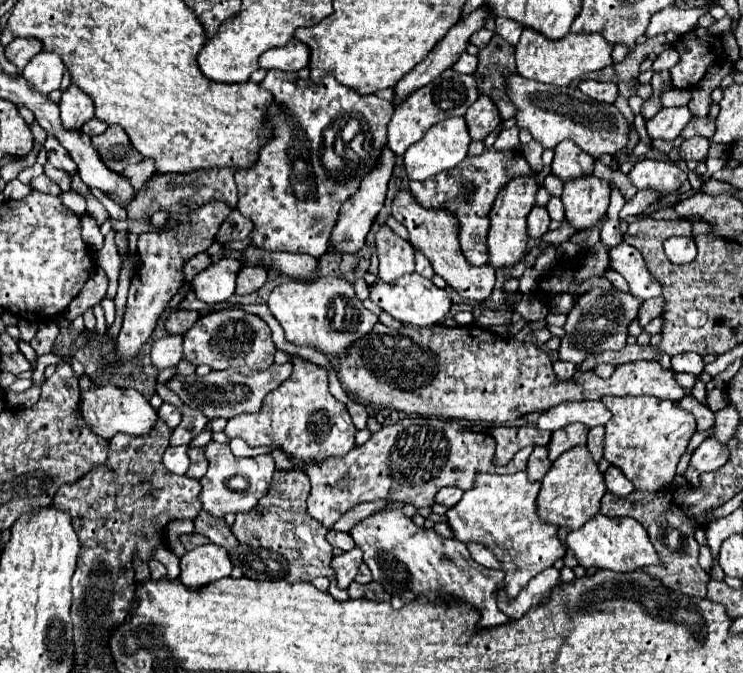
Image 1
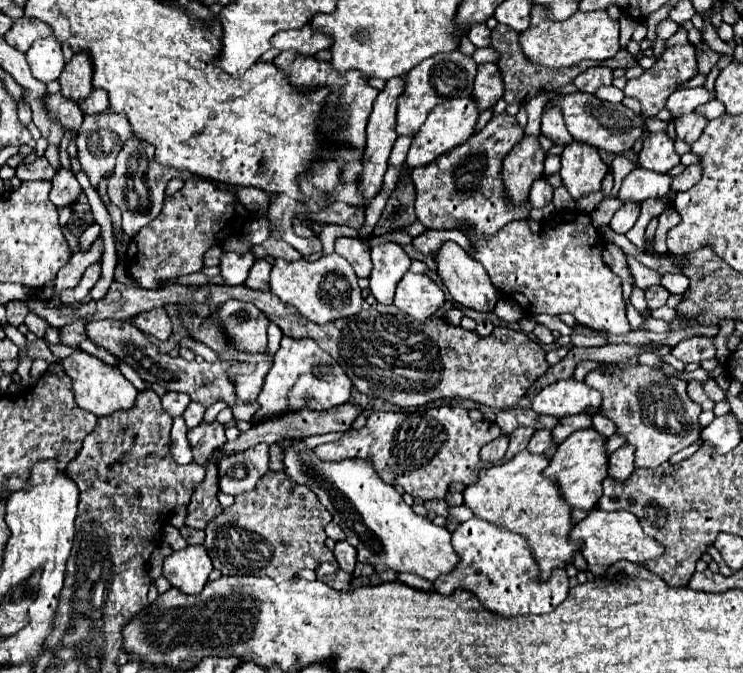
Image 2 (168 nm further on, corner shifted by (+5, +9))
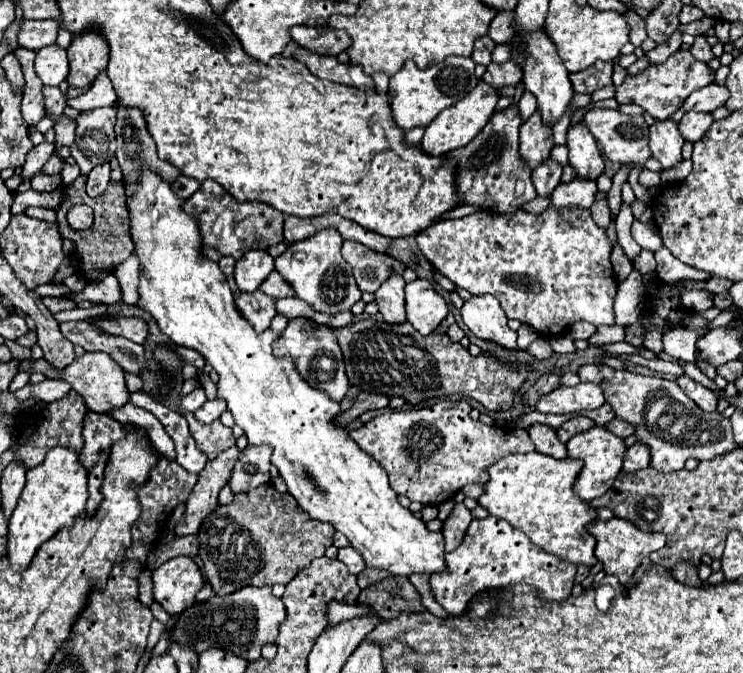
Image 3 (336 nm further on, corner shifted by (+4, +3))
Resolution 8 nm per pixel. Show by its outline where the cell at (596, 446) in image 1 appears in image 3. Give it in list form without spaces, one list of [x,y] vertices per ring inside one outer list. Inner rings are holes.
[[[615,418],[611,424],[607,424],[607,428],[613,434],[617,434],[619,438],[627,438],[629,434],[635,434],[635,426],[631,422],[625,422],[625,420],[619,420],[619,418]]]

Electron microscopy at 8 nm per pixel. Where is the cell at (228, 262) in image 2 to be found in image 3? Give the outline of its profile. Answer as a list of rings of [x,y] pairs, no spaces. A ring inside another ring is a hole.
[[[251,250],[241,260],[237,260],[235,266],[235,280],[239,290],[255,292],[263,280],[273,272],[275,264],[269,252],[265,250]]]

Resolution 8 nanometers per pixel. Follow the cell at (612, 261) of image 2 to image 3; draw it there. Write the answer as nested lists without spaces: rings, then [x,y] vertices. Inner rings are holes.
[[[681,376],[681,378],[677,380],[677,384],[683,388],[683,392],[685,392],[701,410],[713,412],[713,410],[717,408],[717,396],[715,396],[709,388],[701,386],[699,382],[691,380],[689,376]]]

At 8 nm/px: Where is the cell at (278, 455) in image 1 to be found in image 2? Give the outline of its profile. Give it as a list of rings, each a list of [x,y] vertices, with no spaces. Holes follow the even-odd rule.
[[[278,444],[270,446],[270,470],[278,472],[280,468],[284,468],[284,450]]]

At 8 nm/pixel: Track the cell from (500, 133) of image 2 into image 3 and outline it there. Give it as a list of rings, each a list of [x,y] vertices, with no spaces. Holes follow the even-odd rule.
[[[511,104],[505,110],[497,110],[485,128],[463,148],[449,152],[447,156],[457,160],[457,188],[463,204],[491,206],[495,212],[519,210],[523,202],[529,202],[537,196],[531,182],[531,168],[519,154],[519,126],[523,124],[519,108]],[[481,184],[485,194],[481,194]]]

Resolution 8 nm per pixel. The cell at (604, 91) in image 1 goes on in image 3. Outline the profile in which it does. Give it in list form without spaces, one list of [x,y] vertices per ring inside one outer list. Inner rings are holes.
[[[595,62],[587,70],[569,74],[569,80],[575,92],[593,94],[595,90],[611,84],[611,74],[613,74],[613,62]]]

